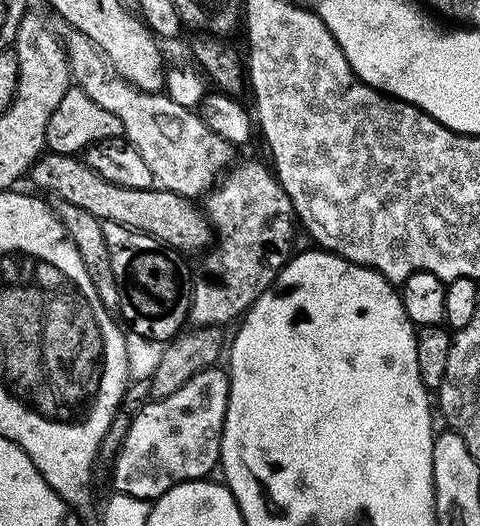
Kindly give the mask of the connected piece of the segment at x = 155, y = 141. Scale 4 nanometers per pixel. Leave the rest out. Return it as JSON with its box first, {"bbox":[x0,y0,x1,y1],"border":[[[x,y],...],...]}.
{"bbox":[57,23,236,198],"border":[[[60,23],[57,35],[67,52],[74,87],[85,90],[85,94],[89,94],[89,98],[93,98],[93,102],[97,102],[97,106],[110,110],[121,121],[122,139],[131,144],[133,150],[137,150],[137,154],[141,154],[145,166],[149,166],[149,174],[153,174],[158,187],[165,189],[166,192],[188,198],[196,198],[195,196],[199,195],[202,197],[216,187],[220,177],[226,173],[228,168],[232,167],[233,161],[236,159],[236,149],[229,142],[225,142],[225,138],[213,134],[213,130],[209,130],[209,126],[205,126],[205,122],[199,117],[198,111],[178,105],[163,92],[143,92],[127,80],[122,80],[119,75],[116,75],[115,67],[108,62],[106,54],[89,38],[89,34],[81,34],[81,30],[77,30],[71,24]]]}

